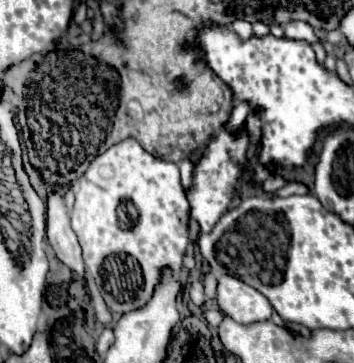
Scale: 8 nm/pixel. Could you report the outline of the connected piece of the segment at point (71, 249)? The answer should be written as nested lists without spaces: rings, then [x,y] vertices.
[[[52,194],[46,200],[46,230],[48,230],[48,242],[56,250],[56,256],[70,266],[80,278],[86,274],[82,248],[78,244],[76,234],[70,228],[70,218],[66,212],[66,204],[60,194]]]

